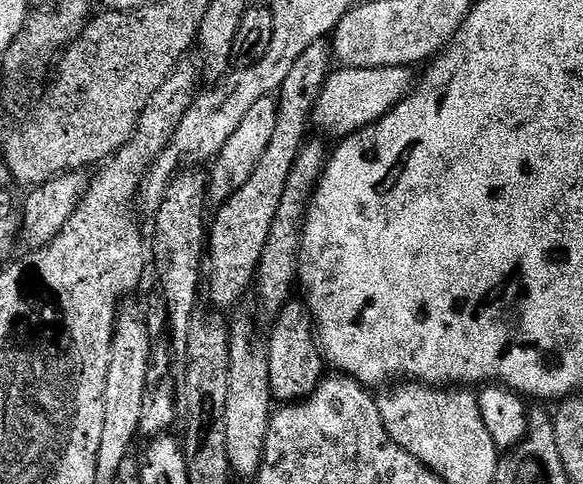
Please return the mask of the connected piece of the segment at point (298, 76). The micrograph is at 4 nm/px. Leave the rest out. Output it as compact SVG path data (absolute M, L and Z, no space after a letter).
M321 41L310 45L306 53L294 61L286 81L282 81L278 98L275 100L277 107L277 125L274 137L266 145L266 151L262 155L254 173L250 179L237 192L219 204L216 220L211 220L210 230L206 235L206 289L212 294L212 303L216 307L232 307L253 286L256 270L262 257L262 249L266 245L266 237L270 237L270 225L274 223L274 213L278 211L278 201L282 199L282 189L286 187L286 177L290 175L290 169L294 167L294 161L298 157L301 147L306 142L308 127L310 131L310 120L312 112L316 109L316 102L326 85L330 72L334 67L334 56L331 46Z

